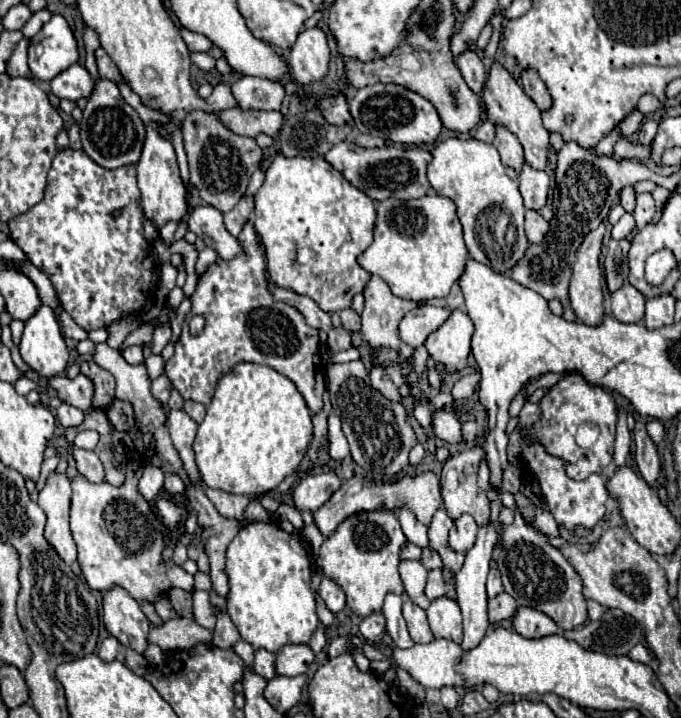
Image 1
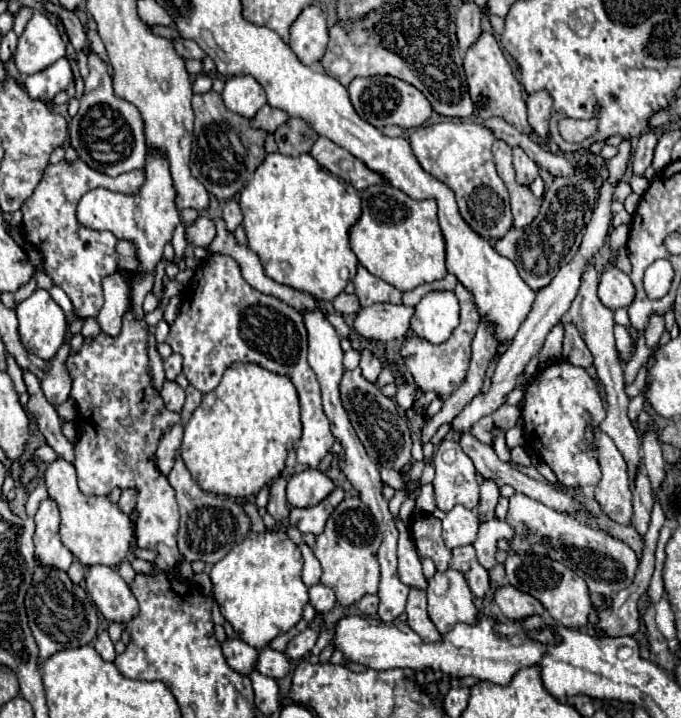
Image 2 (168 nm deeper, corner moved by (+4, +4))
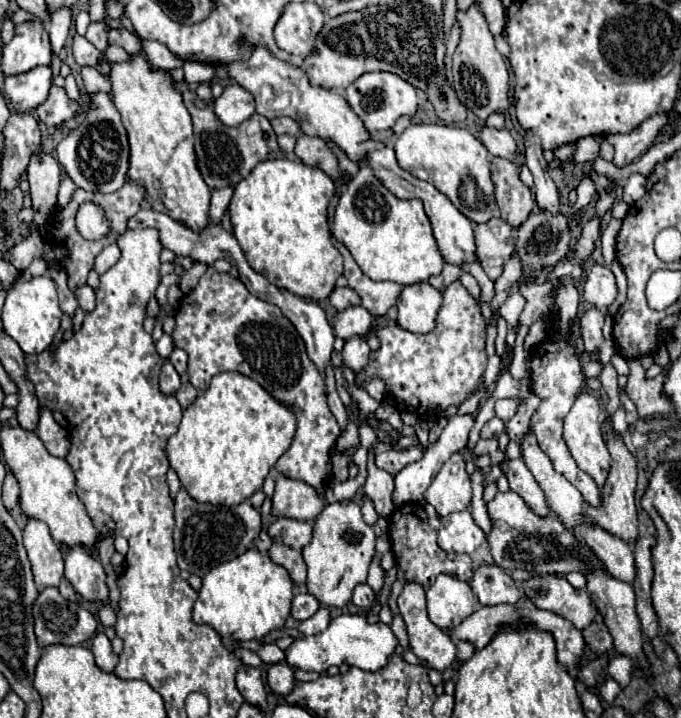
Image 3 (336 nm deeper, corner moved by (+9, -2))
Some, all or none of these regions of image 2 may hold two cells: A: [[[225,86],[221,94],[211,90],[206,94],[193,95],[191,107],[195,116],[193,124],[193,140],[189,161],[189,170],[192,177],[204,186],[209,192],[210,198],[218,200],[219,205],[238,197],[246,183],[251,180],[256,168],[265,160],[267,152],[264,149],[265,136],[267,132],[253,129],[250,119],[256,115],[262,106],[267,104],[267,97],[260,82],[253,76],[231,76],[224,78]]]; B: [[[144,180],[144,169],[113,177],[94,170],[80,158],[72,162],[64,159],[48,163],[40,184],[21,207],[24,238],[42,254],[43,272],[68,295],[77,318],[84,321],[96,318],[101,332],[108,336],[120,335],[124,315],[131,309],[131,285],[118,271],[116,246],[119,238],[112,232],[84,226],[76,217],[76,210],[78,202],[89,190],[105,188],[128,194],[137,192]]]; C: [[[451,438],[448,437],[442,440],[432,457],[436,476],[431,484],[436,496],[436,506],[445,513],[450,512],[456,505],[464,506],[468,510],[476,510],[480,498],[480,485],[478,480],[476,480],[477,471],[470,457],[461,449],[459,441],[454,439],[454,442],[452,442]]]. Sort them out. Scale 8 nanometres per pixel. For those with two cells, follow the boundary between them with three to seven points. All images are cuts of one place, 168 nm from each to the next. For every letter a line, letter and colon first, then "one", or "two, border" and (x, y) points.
A: two, border (221, 94), (223, 103), (229, 109), (249, 119)
B: two, border (119, 271), (107, 275), (101, 281), (103, 303), (96, 317)
C: one

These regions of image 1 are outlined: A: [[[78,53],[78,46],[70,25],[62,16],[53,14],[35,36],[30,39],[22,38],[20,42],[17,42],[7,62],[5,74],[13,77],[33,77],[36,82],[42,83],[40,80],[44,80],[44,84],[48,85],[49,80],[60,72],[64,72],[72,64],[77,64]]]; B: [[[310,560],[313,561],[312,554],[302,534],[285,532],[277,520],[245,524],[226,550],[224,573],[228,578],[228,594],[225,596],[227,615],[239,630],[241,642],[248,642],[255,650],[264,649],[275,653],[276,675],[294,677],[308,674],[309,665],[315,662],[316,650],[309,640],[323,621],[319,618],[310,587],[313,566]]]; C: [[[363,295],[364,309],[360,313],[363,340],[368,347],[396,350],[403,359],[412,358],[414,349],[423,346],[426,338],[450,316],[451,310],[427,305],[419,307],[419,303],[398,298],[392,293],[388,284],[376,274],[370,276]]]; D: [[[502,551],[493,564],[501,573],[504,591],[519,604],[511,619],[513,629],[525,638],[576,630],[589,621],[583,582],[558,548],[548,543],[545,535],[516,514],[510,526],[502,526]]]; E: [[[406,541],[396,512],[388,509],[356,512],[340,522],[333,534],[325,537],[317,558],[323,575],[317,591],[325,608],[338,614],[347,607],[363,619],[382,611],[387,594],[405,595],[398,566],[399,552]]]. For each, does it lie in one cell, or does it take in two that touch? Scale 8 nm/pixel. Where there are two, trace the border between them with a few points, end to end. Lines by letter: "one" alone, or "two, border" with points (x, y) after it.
A: two, border (29, 39), (26, 58), (27, 66), (32, 76)
B: two, border (308, 643), (286, 643), (275, 653)
C: two, border (418, 307), (410, 309), (399, 320), (397, 325), (397, 334), (413, 349)
D: two, border (519, 605), (526, 605), (543, 611), (555, 622), (560, 631)
E: two, border (323, 577), (329, 577), (343, 591), (347, 606)

